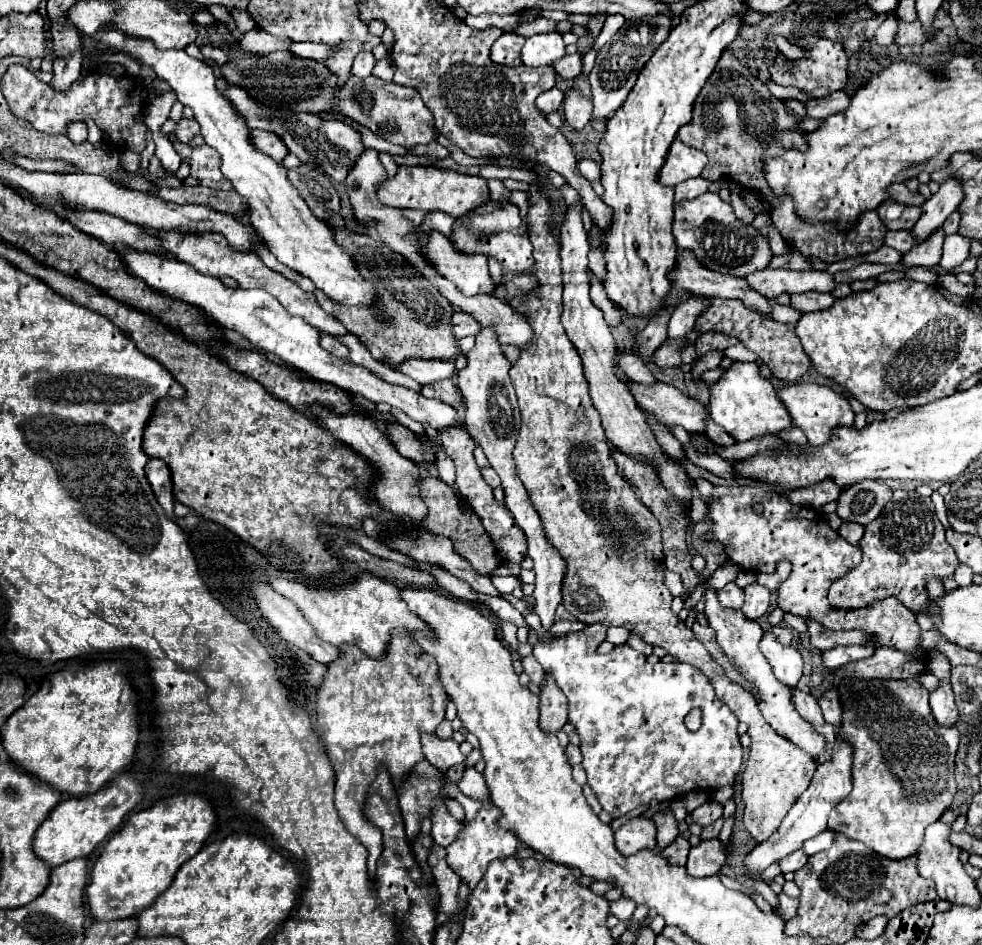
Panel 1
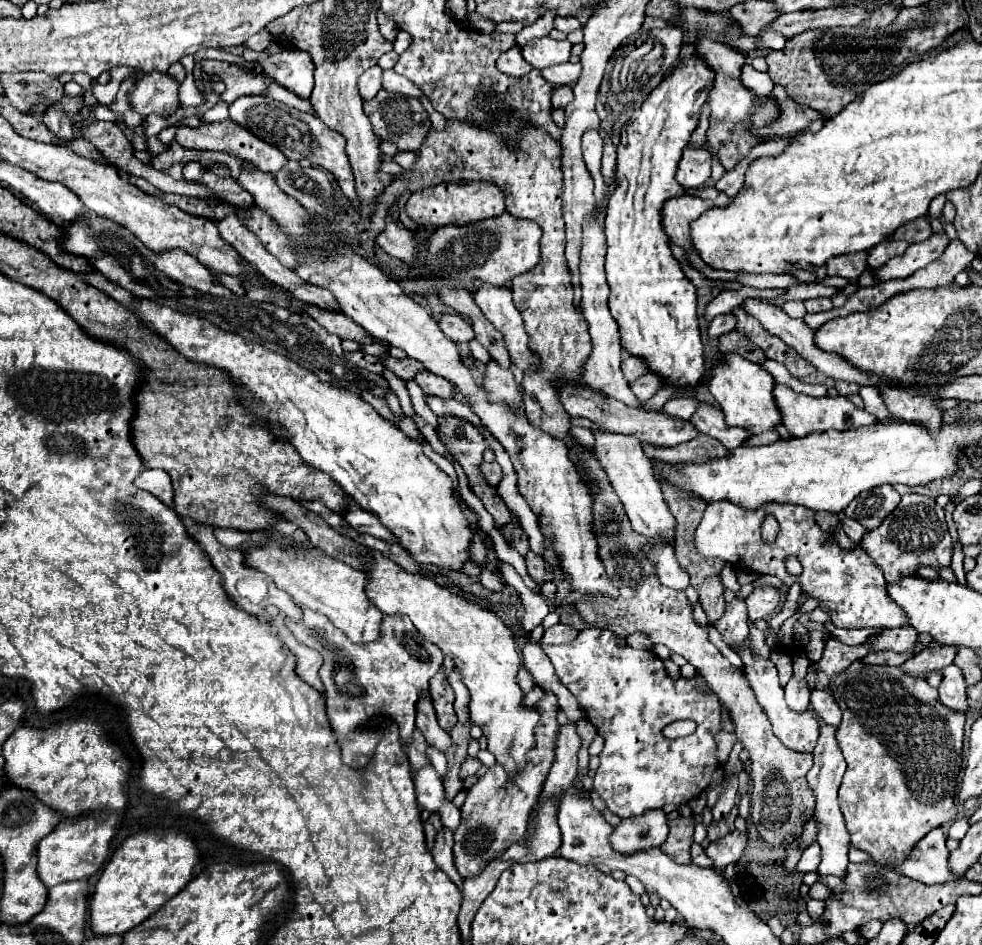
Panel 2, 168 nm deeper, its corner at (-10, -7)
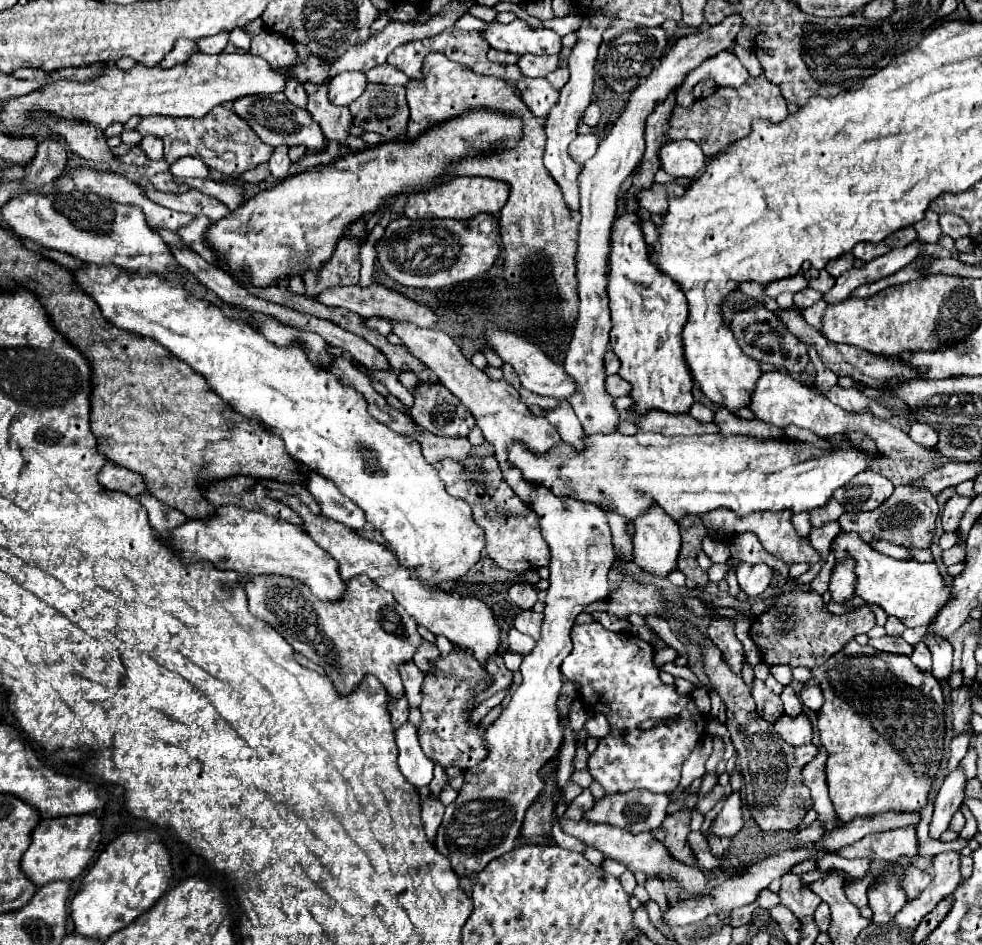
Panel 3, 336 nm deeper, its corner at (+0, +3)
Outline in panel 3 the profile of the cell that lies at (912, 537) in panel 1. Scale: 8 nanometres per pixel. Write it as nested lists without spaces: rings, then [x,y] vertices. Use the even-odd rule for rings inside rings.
[[[901,485],[895,487],[893,495],[887,499],[887,503],[883,503],[883,507],[867,513],[843,513],[839,517],[839,525],[843,531],[855,531],[865,543],[871,543],[873,539],[885,539],[903,547],[929,549],[935,533],[937,513],[937,501],[929,491],[911,491],[911,487]]]

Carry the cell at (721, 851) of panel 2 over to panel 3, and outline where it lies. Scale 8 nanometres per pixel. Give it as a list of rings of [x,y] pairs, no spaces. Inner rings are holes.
[[[733,791],[721,809],[721,813],[715,817],[711,825],[711,833],[717,837],[733,837],[741,827],[743,827],[743,817],[741,817],[741,791]]]

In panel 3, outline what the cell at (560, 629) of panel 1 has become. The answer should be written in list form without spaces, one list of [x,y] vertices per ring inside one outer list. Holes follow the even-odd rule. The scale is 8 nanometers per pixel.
[[[533,609],[527,611],[519,611],[515,617],[515,629],[519,629],[525,635],[531,635],[535,641],[539,641],[539,631],[541,631],[541,623],[543,623],[543,613],[535,613]]]

